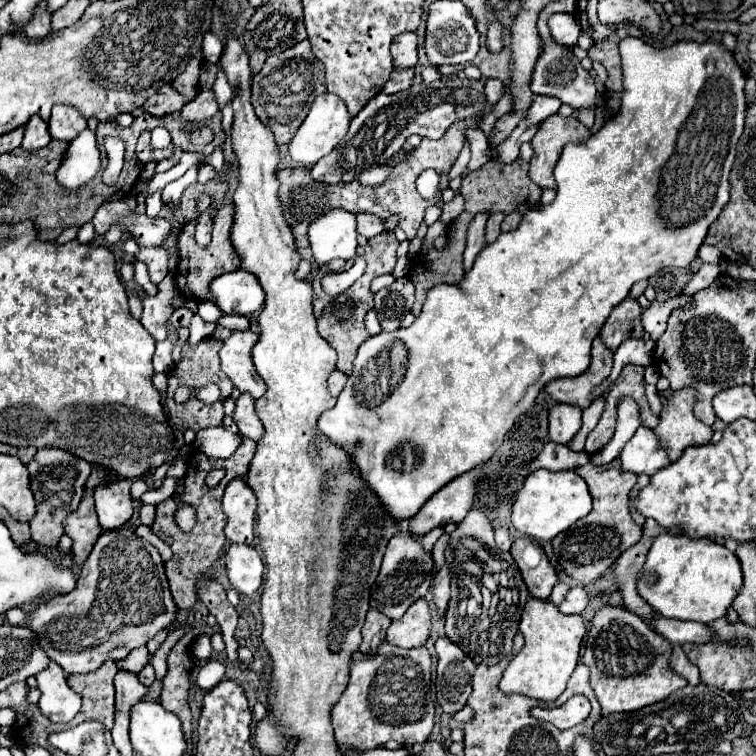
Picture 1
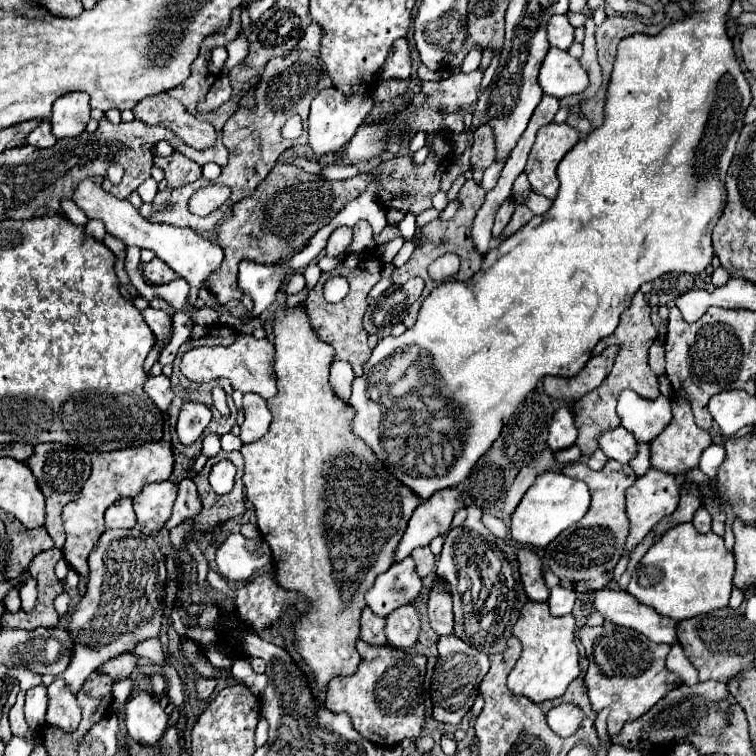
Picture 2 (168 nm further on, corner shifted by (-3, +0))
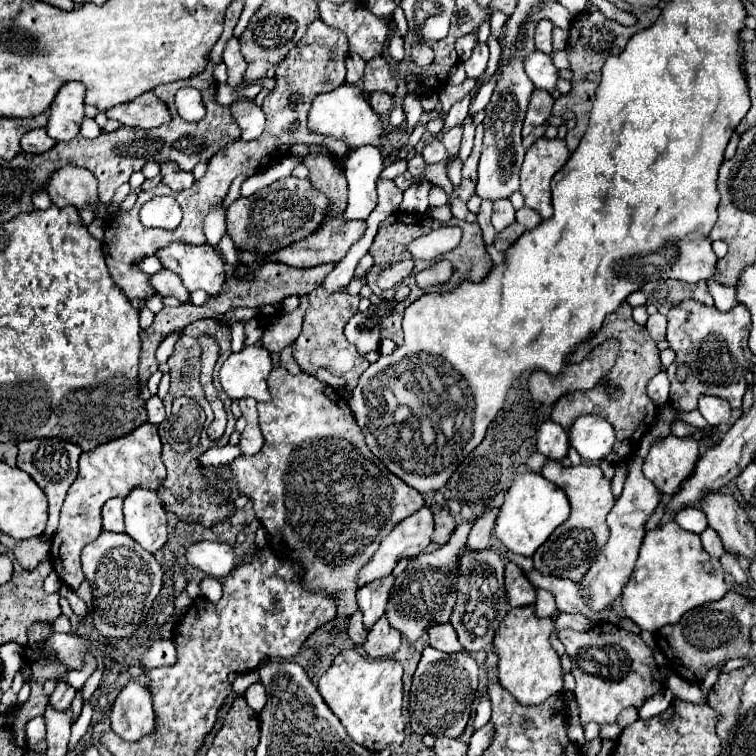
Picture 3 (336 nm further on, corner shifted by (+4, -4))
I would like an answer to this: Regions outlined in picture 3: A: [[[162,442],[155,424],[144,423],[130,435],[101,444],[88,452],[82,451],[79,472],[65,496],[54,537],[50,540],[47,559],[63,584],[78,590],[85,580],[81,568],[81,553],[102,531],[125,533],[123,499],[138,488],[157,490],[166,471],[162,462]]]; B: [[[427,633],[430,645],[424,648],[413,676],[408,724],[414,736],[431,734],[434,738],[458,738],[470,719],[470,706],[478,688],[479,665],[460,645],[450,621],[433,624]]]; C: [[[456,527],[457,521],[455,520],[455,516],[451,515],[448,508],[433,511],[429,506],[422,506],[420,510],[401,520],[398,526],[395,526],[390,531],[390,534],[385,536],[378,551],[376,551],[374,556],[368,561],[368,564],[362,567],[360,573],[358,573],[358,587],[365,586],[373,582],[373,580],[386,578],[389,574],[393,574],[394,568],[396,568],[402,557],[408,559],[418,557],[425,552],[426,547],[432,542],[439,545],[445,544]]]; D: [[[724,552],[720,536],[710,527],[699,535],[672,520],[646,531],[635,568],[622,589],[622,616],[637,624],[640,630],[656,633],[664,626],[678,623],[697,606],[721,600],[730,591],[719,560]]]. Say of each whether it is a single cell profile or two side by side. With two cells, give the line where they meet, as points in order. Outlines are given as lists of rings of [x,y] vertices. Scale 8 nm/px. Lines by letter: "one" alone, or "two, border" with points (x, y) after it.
A: two, border (122, 499), (111, 497), (101, 507), (103, 530)
B: two, border (429, 646), (431, 645), (442, 651), (463, 651)
C: two, border (433, 511), (434, 526), (433, 541)
D: two, border (700, 535), (701, 545), (718, 558)

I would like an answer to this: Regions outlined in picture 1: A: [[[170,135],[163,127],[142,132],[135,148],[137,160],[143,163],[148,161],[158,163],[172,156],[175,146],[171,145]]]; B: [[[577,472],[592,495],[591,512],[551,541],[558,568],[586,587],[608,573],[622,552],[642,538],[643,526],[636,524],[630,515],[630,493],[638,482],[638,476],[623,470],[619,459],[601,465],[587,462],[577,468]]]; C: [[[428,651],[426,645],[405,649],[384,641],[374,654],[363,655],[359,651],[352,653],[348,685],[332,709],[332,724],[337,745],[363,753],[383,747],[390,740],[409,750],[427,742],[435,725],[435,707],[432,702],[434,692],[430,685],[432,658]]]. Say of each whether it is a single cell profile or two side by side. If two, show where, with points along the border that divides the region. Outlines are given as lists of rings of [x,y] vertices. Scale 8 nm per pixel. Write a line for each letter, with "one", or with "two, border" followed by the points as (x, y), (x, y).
A: two, border (151, 131), (150, 142), (157, 148), (170, 145)
B: one
C: one

